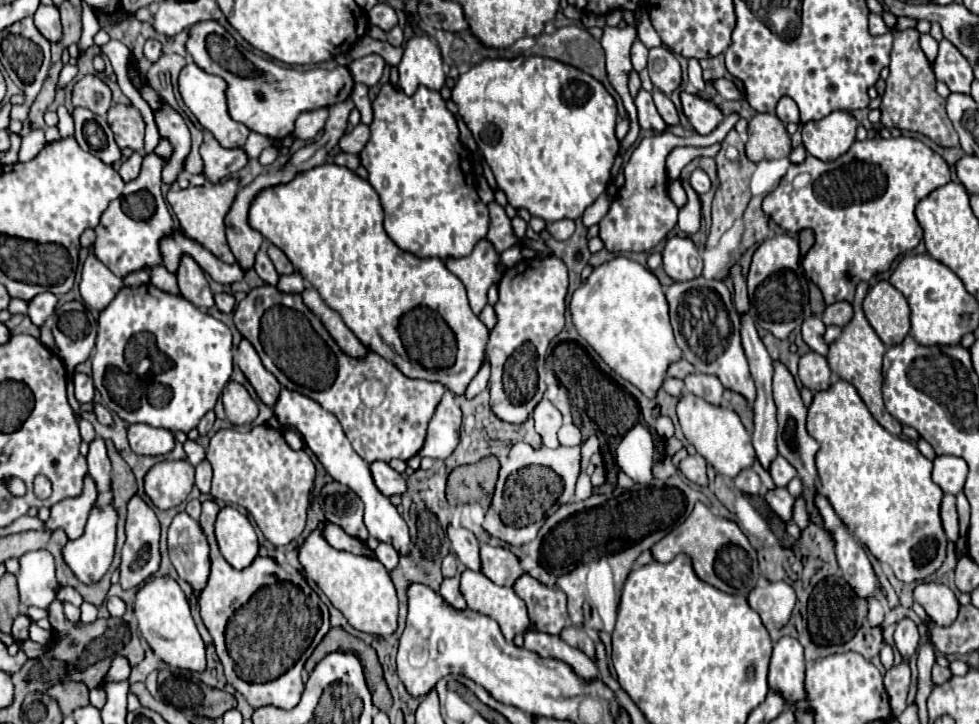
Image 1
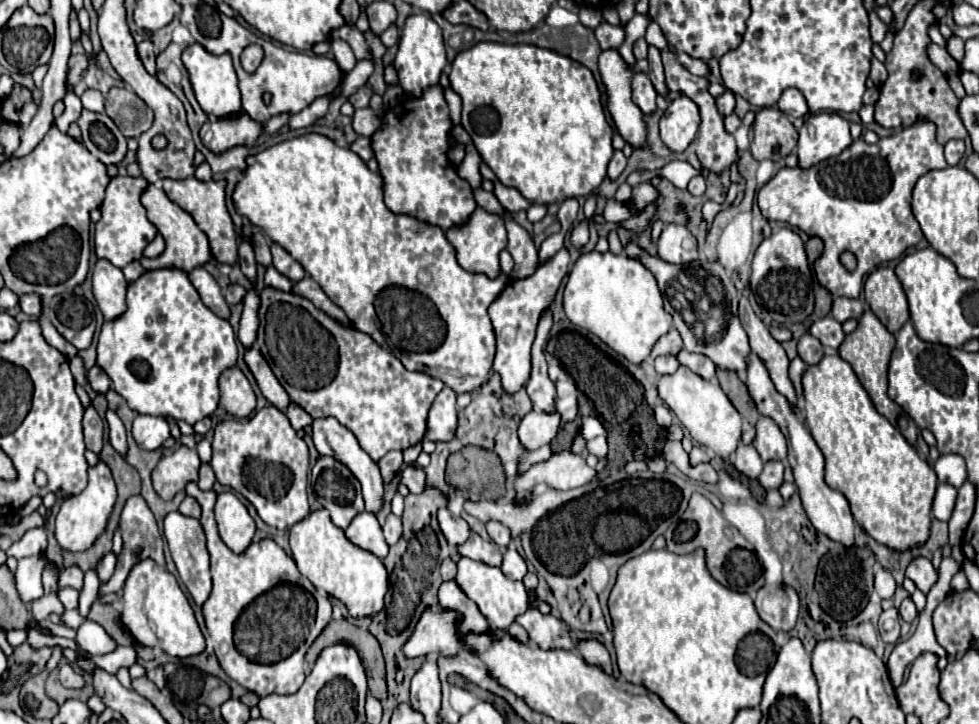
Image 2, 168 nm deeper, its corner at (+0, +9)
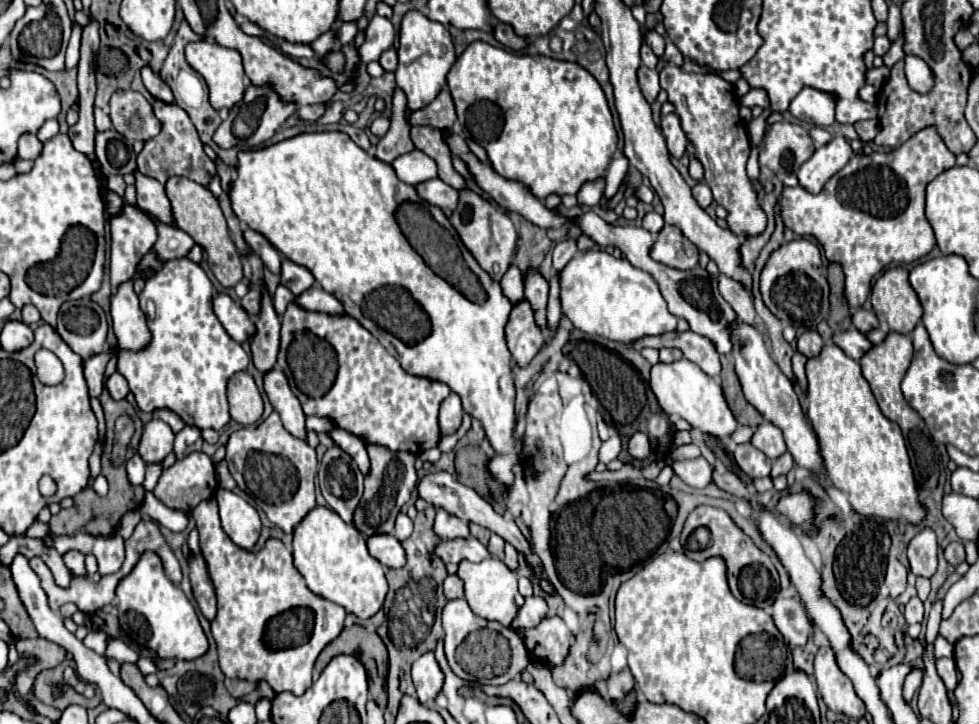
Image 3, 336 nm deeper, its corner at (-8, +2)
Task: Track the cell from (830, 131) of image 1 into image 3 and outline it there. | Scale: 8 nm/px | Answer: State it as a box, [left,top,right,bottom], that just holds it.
[797,137,853,195]

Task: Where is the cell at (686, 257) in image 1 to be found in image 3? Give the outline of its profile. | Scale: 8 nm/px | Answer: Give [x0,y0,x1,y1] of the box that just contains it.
[651,225,699,269]

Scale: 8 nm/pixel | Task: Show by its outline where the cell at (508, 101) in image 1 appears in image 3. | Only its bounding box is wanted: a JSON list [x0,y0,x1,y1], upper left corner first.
[447,41,617,199]

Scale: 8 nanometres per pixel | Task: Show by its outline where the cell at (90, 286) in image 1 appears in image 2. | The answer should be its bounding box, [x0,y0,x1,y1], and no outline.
[93,260,127,320]

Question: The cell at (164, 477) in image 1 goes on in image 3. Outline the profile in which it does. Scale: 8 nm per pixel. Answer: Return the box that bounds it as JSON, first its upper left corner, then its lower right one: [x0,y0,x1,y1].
[153,451,217,511]

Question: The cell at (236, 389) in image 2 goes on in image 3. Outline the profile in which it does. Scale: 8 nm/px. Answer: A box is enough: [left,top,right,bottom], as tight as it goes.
[227,371,263,425]

